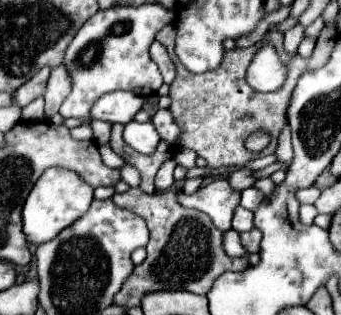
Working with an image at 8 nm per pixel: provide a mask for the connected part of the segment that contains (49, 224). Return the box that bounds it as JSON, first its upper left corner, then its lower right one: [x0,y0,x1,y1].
[23,167,93,245]

